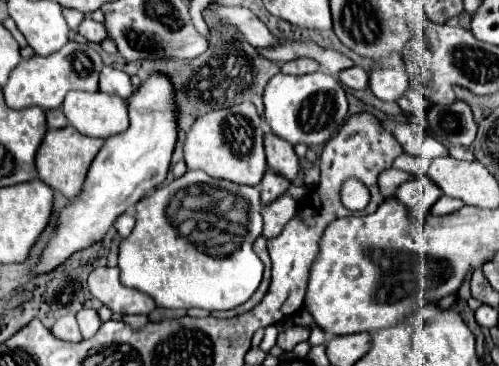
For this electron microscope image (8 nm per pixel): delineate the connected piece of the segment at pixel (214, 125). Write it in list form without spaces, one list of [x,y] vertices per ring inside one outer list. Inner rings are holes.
[[[250,102],[236,104],[226,110],[212,110],[192,124],[184,140],[184,162],[188,170],[204,170],[212,178],[238,182],[242,186],[258,186],[266,172],[264,134],[260,130],[260,116]]]

